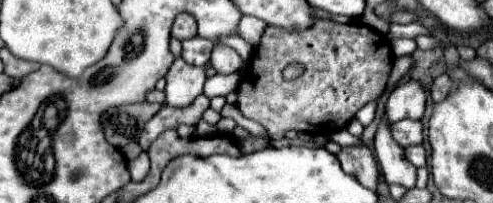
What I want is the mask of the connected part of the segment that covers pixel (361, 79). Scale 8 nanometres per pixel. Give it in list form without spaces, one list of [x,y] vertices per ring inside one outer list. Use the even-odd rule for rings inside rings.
[[[315,19],[305,31],[267,27],[249,67],[241,75],[237,107],[247,119],[261,123],[271,141],[283,139],[291,129],[331,135],[345,129],[365,103],[381,97],[389,71],[387,37],[363,23]],[[289,63],[303,63],[305,73],[291,81],[283,79],[281,71]]]

